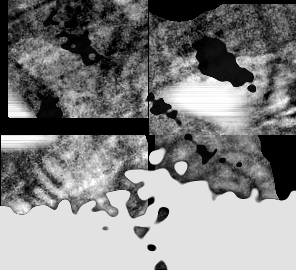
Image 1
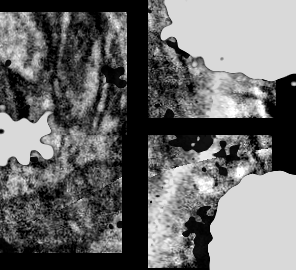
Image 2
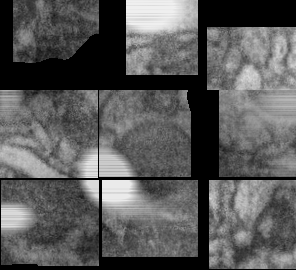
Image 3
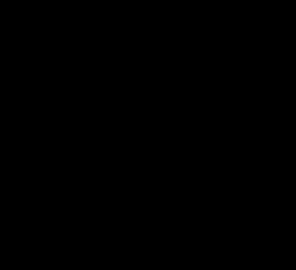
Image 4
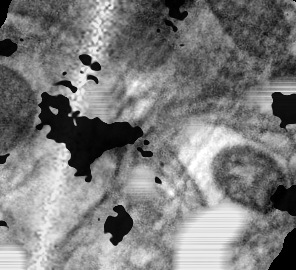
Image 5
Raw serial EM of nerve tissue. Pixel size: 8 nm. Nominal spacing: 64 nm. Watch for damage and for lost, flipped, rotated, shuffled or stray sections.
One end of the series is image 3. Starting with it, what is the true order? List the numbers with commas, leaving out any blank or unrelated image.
3, 5, 1, 2

